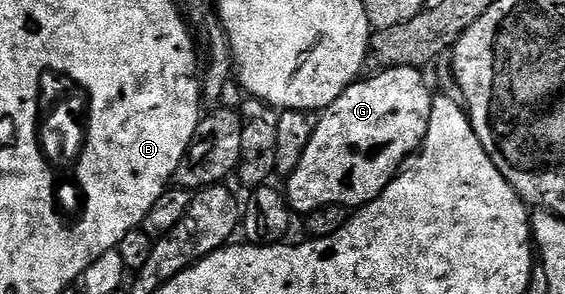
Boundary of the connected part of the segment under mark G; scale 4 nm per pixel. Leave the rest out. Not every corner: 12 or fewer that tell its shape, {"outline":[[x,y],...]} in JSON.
{"outline":[[417,67],[352,83],[285,179],[292,212],[358,209],[427,138]]}

